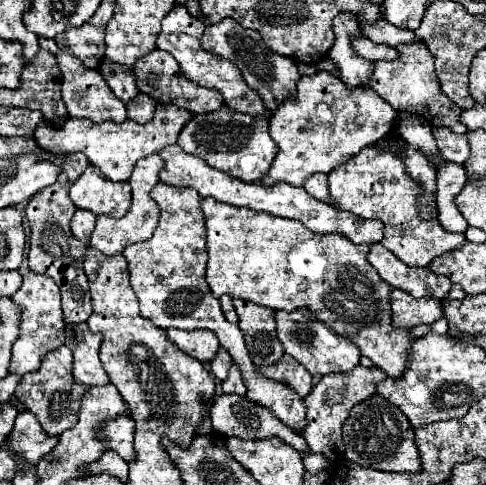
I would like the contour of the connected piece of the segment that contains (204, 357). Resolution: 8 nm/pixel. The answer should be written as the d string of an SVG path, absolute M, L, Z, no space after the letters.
M169 328L167 330L169 340L183 350L185 354L197 358L199 362L207 364L215 358L217 350L219 350L219 342L217 336L209 330L177 330L177 328Z

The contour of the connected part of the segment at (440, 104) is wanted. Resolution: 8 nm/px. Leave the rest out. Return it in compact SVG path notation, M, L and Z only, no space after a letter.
M417 42L417 44L401 44L397 46L397 50L399 50L397 60L375 62L375 72L367 86L371 86L397 112L423 114L433 126L447 126L453 132L467 132L467 128L459 122L461 108L453 106L453 100L449 100L441 92L441 86L435 74L435 66L433 66L433 54L429 52L429 48Z

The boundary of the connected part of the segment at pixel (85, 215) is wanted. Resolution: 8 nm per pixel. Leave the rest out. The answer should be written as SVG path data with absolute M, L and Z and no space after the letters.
M77 208L75 216L71 218L71 232L75 238L79 238L83 244L89 244L91 232L95 230L95 216L89 214L87 210Z

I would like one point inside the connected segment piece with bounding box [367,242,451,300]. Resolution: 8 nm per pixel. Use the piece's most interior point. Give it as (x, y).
(423, 282)

